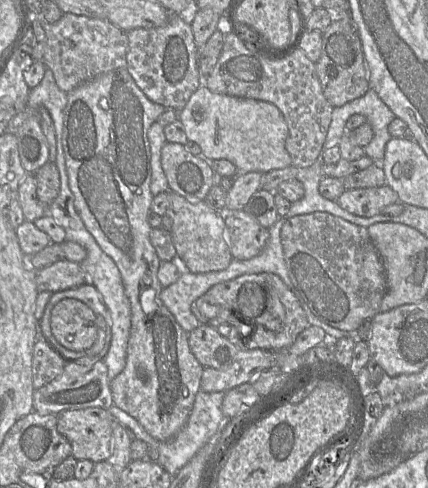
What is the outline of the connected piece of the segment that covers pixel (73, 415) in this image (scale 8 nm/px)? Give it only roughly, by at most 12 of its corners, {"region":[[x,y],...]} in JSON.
{"region":[[102,408],[64,411],[57,430],[77,461],[107,461],[117,419]]}

